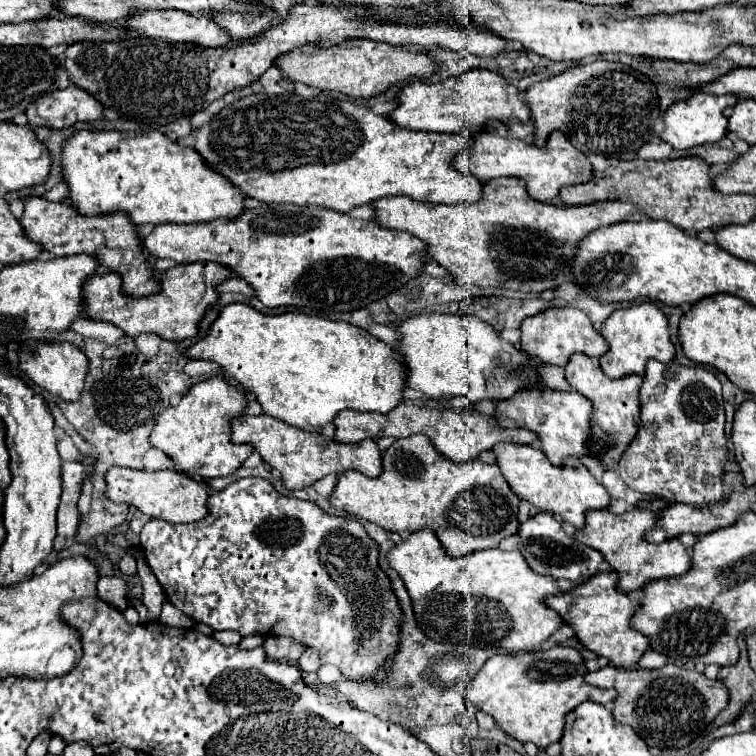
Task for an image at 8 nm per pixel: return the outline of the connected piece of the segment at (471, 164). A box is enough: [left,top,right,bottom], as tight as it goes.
[456,122,594,202]

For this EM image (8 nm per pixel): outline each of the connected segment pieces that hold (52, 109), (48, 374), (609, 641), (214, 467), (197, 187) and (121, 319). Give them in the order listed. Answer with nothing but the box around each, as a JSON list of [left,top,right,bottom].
[[26,84,104,130],[20,342,88,402],[546,572,650,668],[150,376,254,476],[62,130,246,224],[84,262,234,340]]

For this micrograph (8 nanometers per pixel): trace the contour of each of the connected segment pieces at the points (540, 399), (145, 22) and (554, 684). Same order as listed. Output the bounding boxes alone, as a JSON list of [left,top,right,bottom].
[[496,390,594,466],[126,10,232,48],[468,646,616,748]]

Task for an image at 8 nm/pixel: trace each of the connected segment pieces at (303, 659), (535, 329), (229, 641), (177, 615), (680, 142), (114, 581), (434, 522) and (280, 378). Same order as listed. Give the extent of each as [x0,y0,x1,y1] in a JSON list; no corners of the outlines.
[[298,650,320,672],[520,308,608,366],[212,630,242,646],[160,602,194,628],[662,92,740,150],[98,576,128,612],[330,434,520,558],[186,304,408,430]]

